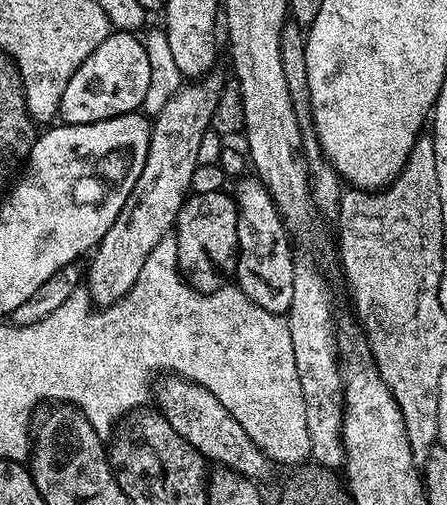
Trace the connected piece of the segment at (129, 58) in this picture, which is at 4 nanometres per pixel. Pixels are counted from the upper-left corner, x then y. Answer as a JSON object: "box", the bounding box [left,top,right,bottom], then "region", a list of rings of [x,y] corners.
{"box":[59,32,151,126],"region":[[[110,32],[107,40],[83,60],[63,92],[59,115],[62,123],[82,126],[132,114],[144,107],[147,83],[151,80],[151,64],[147,64],[144,41],[137,37],[133,32]]]}

